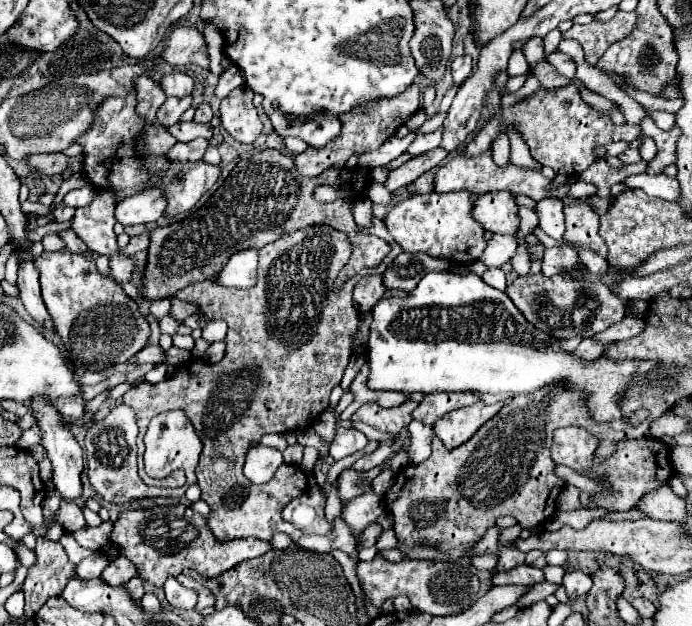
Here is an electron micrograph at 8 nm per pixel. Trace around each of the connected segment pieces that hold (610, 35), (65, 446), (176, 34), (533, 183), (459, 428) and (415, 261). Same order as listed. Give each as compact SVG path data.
M618 11L614 15L614 19L610 19L608 23L598 23L592 21L588 25L572 25L564 37L566 39L578 39L580 45L584 47L584 55L588 59L590 65L596 65L598 59L604 55L604 51L614 43L620 41L622 37L626 37L632 27L636 23L636 13L624 13Z
M36 401L36 405L32 405L32 413L40 423L40 429L44 431L44 449L48 451L48 459L52 461L52 473L54 473L54 487L56 491L62 495L64 501L76 501L78 497L82 497L82 449L76 443L74 435L70 433L68 425L64 425L60 421L60 413L56 413L56 409L52 409L52 405L48 405L46 401Z
M178 27L170 33L170 39L162 51L162 59L170 65L182 67L194 63L202 69L208 69L208 45L204 35L196 27Z
M492 149L468 157L464 153L458 153L454 159L450 159L446 165L442 165L436 173L436 191L438 193L450 193L450 191L460 191L460 189L468 189L476 195L480 193L488 193L488 191L498 191L498 189L508 189L514 193L524 193L536 201L544 199L544 193L548 187L548 179L544 175L538 175L538 171L534 169L526 169L526 167L516 167L514 163L508 163L504 167L496 165L492 159Z
M482 401L456 409L452 413L448 413L446 417L442 417L440 421L436 421L434 431L436 435L442 439L442 443L446 445L446 449L450 447L458 447L464 441L468 441L488 419L492 419L500 409L504 407L504 403L496 403L496 405L484 405Z
M400 253L392 265L388 265L384 277L384 285L388 289L412 291L420 279L430 271L448 271L450 259L430 257L426 253Z

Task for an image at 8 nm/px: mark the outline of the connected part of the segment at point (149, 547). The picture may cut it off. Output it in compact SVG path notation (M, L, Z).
M168 505L154 509L128 509L122 511L118 521L114 523L112 543L124 549L124 555L138 565L140 577L162 587L166 577L178 577L184 569L196 569L202 577L218 577L232 569L234 565L260 557L272 549L272 543L256 541L254 537L230 541L228 545L216 541L212 533L208 533L206 519L194 513L186 505Z

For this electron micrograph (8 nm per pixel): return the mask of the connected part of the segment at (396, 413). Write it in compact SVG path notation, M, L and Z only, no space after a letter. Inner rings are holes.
M408 400L397 407L384 408L372 403L364 403L354 415L352 421L368 423L370 427L389 434L398 434L406 420L412 420L412 412L418 406L416 401Z

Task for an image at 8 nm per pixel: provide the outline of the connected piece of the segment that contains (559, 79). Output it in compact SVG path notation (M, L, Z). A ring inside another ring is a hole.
M548 61L538 63L536 67L532 67L532 71L534 71L534 75L540 79L540 83L542 83L542 87L544 87L544 89L568 87L568 85L572 83L570 79L566 79L566 77L558 75L558 73L554 71L554 67L552 67L552 65L548 65Z

